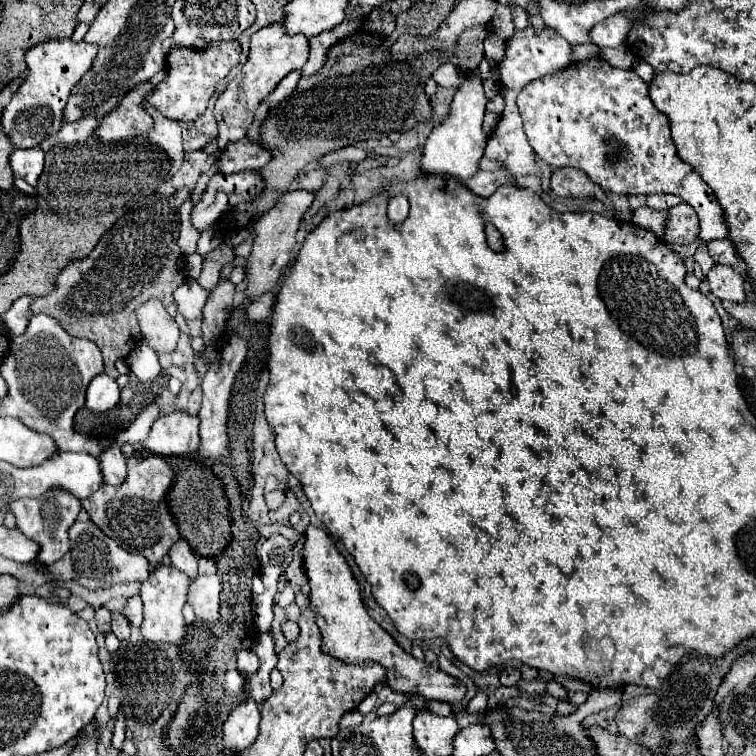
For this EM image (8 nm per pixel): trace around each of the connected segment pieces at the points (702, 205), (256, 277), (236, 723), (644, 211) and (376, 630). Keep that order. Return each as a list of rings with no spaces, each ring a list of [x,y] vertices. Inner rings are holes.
[[[600,56],[586,62],[570,64],[554,76],[546,76],[536,80],[534,84],[528,84],[518,96],[518,108],[532,150],[552,168],[578,168],[602,190],[610,190],[614,194],[676,194],[696,210],[700,220],[698,238],[704,244],[708,244],[710,240],[728,238],[722,208],[714,200],[714,192],[708,188],[708,184],[704,184],[694,168],[682,162],[676,154],[676,146],[670,136],[670,124],[664,114],[656,110],[648,96],[648,84],[634,70],[614,68]]]
[[[290,190],[250,230],[238,230],[236,234],[232,234],[232,236],[226,238],[226,240],[244,240],[250,232],[256,234],[254,248],[252,248],[252,254],[250,254],[248,264],[246,264],[248,282],[250,282],[248,288],[246,288],[246,292],[250,296],[250,302],[256,296],[260,296],[260,294],[276,288],[284,266],[290,262],[290,254],[292,254],[294,244],[296,244],[296,238],[294,236],[298,232],[298,226],[302,222],[302,216],[312,206],[314,200],[316,200],[316,194],[314,192],[308,192],[308,190]]]
[[[228,718],[224,722],[224,746],[230,750],[246,750],[258,736],[260,718]]]
[[[640,206],[640,208],[634,210],[632,222],[640,228],[646,228],[646,230],[654,232],[658,238],[664,238],[664,228],[668,224],[668,212],[656,212],[654,208]]]
[[[312,524],[306,528],[306,544],[304,544],[302,554],[304,554],[304,570],[310,580],[310,588],[312,588],[310,608],[316,614],[316,624],[322,634],[322,652],[324,654],[344,664],[364,666],[368,662],[376,662],[384,666],[386,684],[394,692],[400,692],[406,696],[420,694],[426,700],[440,700],[448,704],[462,702],[466,694],[466,686],[458,678],[438,668],[432,668],[430,664],[416,660],[412,654],[404,652],[396,644],[396,640],[368,616],[362,604],[360,588],[352,576],[350,566],[346,564],[344,556],[336,550],[334,542],[330,540],[330,536],[324,530],[314,528]]]

